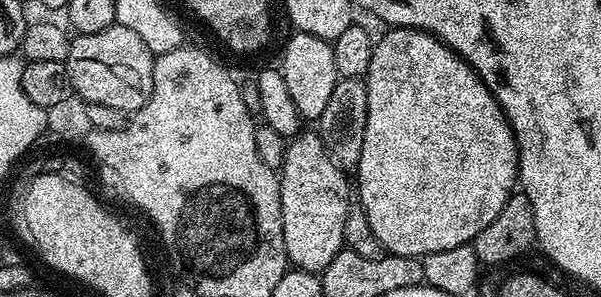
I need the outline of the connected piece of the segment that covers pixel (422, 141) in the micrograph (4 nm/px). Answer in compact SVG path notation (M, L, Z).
M395 27L386 32L382 39L378 38L373 44L371 69L367 69L364 77L367 89L367 129L363 133L363 153L359 157L359 165L355 168L355 195L356 198L357 195L361 198L358 199L359 206L367 213L367 221L371 221L375 237L383 241L385 250L390 255L424 257L440 250L472 244L473 238L483 233L483 229L487 229L487 225L491 225L495 217L499 217L499 209L507 205L519 183L517 142L511 125L507 121L505 111L497 104L497 99L489 92L487 85L446 43L414 27Z

